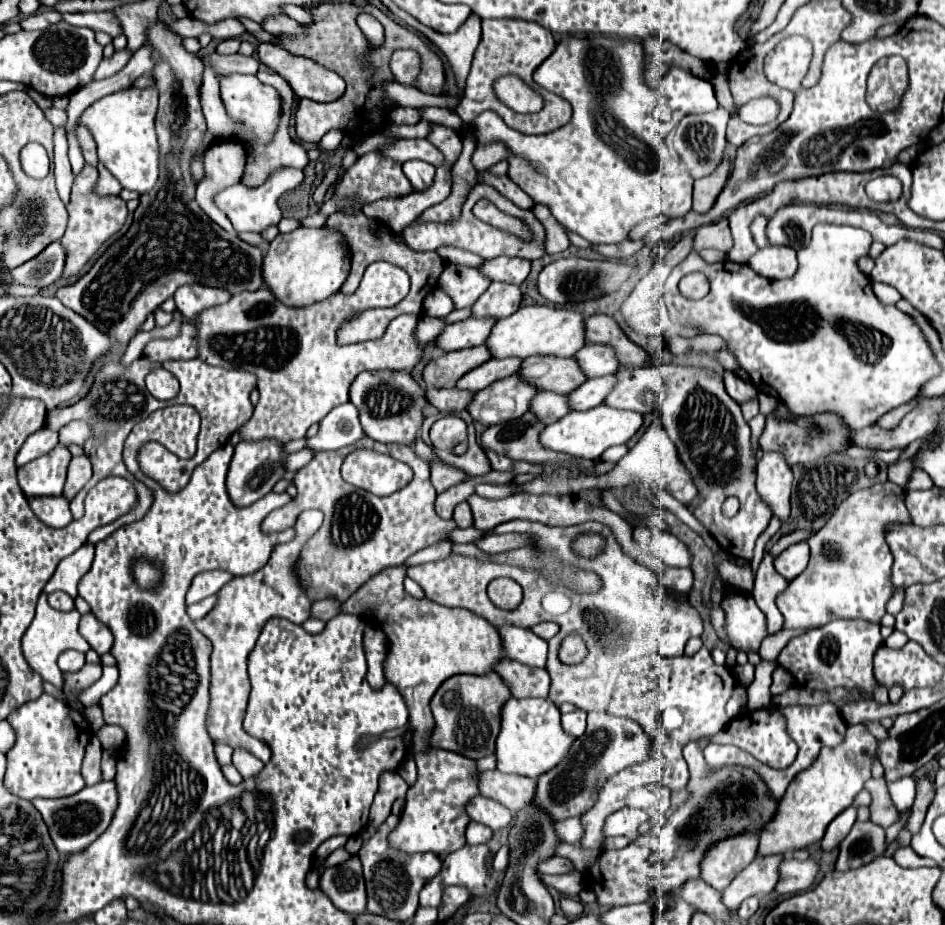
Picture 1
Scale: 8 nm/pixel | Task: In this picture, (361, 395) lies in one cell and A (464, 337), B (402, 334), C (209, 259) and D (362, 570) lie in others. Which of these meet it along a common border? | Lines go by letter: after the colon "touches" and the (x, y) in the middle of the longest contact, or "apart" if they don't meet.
A: apart
B: touches (380, 370)
C: apart
D: touches (389, 443)

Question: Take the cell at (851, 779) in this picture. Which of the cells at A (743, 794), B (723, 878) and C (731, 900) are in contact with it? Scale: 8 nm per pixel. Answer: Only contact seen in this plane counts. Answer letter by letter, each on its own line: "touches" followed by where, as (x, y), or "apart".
A: touches (773, 819)
B: touches (758, 845)
C: touches (773, 852)

